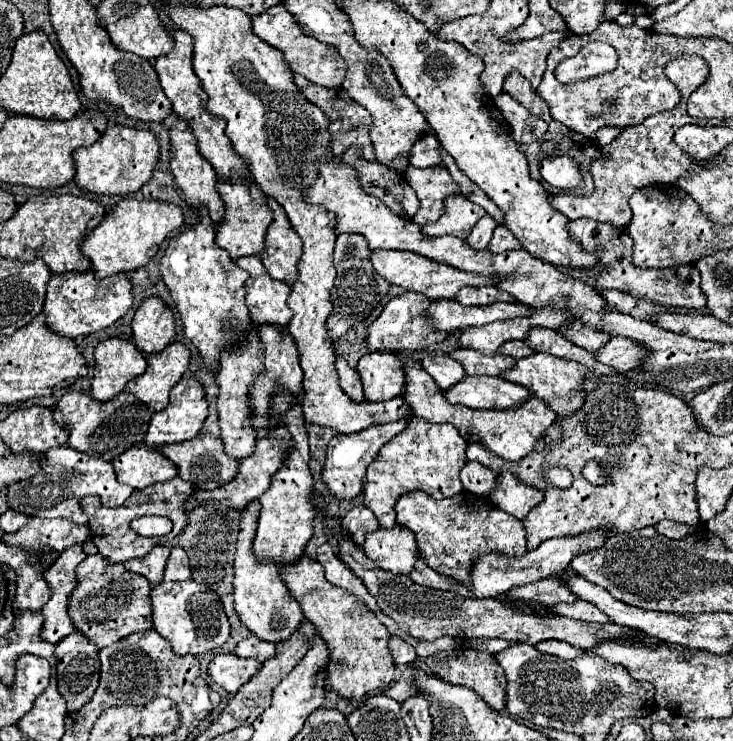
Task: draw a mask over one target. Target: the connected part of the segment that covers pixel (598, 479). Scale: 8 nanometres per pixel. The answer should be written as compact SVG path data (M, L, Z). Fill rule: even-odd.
M588 462L588 464L584 466L582 474L584 474L584 478L586 478L588 482L598 484L598 486L604 486L604 484L610 482L610 476L606 474L604 466L600 466L600 462Z

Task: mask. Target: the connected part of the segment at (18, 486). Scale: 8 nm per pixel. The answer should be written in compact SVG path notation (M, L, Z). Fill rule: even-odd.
M68 446L50 448L48 452L40 454L40 470L36 476L28 480L14 482L6 488L6 502L12 510L38 516L38 518L70 518L74 524L85 524L87 518L80 510L80 498L88 494L98 494L104 506L120 506L130 494L132 486L120 484L114 476L114 468L110 462L100 458L90 458L78 450Z

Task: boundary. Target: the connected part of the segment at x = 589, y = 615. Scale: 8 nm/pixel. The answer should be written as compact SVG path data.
M576 600L570 604L556 604L556 606L550 606L550 610L560 616L576 618L576 620L584 620L584 622L596 622L596 624L610 622L610 618L604 612L600 612L594 604L584 602L584 600Z

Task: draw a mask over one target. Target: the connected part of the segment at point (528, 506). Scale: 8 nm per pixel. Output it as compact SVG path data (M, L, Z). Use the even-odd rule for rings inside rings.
M504 472L498 476L498 488L490 494L490 500L500 510L522 520L542 500L542 492L522 484L516 476Z

